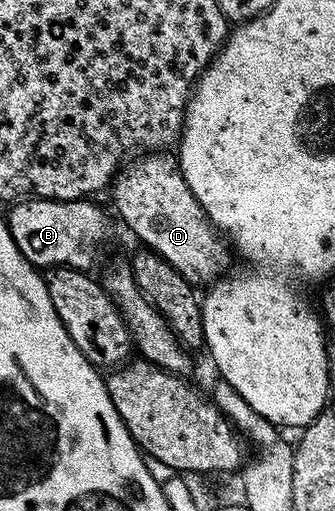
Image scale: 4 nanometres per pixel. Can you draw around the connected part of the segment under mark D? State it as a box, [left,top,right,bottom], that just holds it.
[110,150,234,286]

